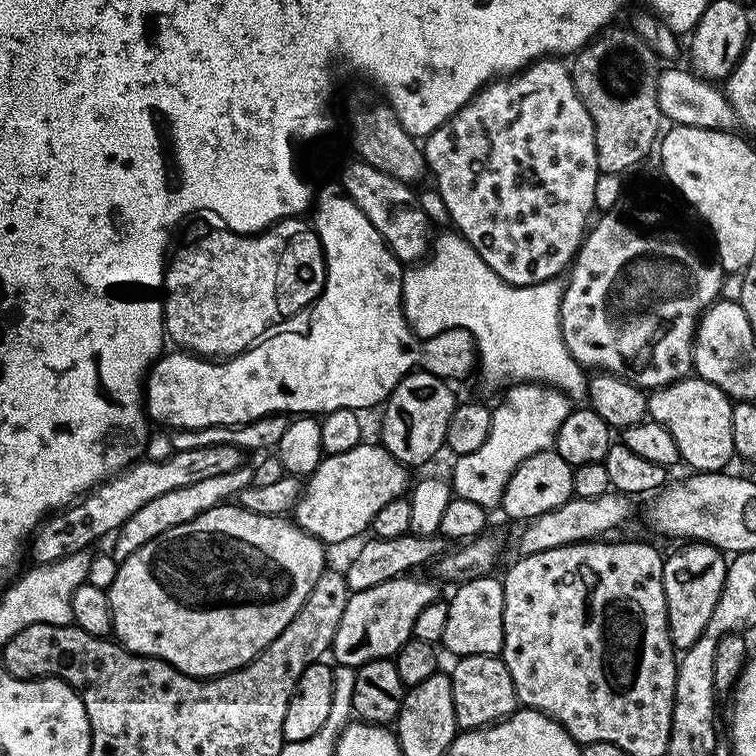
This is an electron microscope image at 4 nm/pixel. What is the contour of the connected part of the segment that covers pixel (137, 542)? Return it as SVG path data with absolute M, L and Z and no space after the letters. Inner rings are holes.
M245 466L231 471L230 474L205 478L204 481L197 482L194 486L182 486L182 490L170 490L170 494L162 494L162 498L154 498L154 502L146 502L146 506L142 506L142 510L138 510L138 514L131 516L115 533L116 541L112 544L110 555L117 562L130 558L130 554L134 554L134 550L146 546L148 540L156 540L158 534L162 534L174 526L182 526L186 522L198 518L198 514L239 497L241 490L251 483L252 468Z

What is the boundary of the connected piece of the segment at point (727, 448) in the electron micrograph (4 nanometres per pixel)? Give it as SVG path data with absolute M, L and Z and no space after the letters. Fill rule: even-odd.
M699 378L676 380L665 388L655 389L648 396L648 416L670 430L670 438L674 438L680 451L680 460L688 463L692 467L689 469L696 472L722 472L734 460L734 438L730 434L732 406L733 401L729 400L725 392L718 390L718 386Z

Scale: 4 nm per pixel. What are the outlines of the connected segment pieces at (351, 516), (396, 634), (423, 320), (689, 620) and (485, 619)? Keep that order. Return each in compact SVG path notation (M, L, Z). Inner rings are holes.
M361 442L354 446L354 450L346 450L346 454L325 455L303 485L300 501L294 509L294 523L325 546L344 544L355 536L363 537L371 529L374 514L378 514L378 510L382 510L386 502L401 499L409 491L408 472L409 469L398 463L379 442Z
M405 574L396 577L395 580L387 580L378 586L370 586L370 590L351 593L346 602L346 610L342 610L342 622L338 622L338 630L332 639L330 656L337 665L345 668L359 668L361 664L371 660L386 660L395 657L396 651L405 644L406 641L413 639L414 621L426 606L430 606L437 600L437 585L431 579L415 580L415 575Z
M444 230L440 234L437 240L435 237L431 241L427 259L404 268L402 302L408 327L420 338L438 335L448 328L466 329L475 340L482 368L492 375L492 384L499 390L514 384L543 384L564 393L569 401L583 401L588 395L590 376L573 358L570 350L566 350L560 329L560 299L565 281L557 278L521 288L507 284L494 274L494 270L490 270L490 266L486 266L486 262L482 262L474 246L466 243L463 236L452 230Z
M688 542L680 547L677 552L667 553L662 570L668 629L672 646L677 650L694 646L694 642L702 638L710 614L714 614L714 606L718 606L728 573L728 560L720 549L699 542Z
M495 575L476 576L473 580L463 581L460 588L453 594L452 600L447 601L446 630L442 648L453 652L453 657L461 656L500 656L504 650L504 581Z

